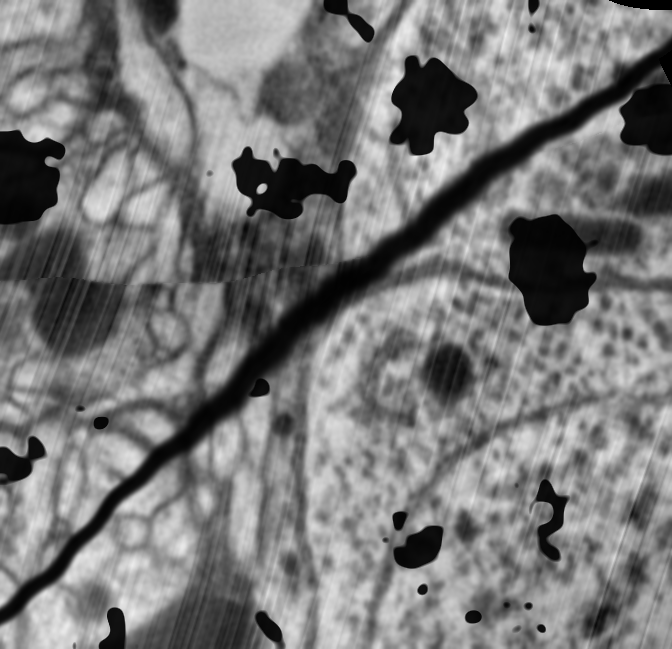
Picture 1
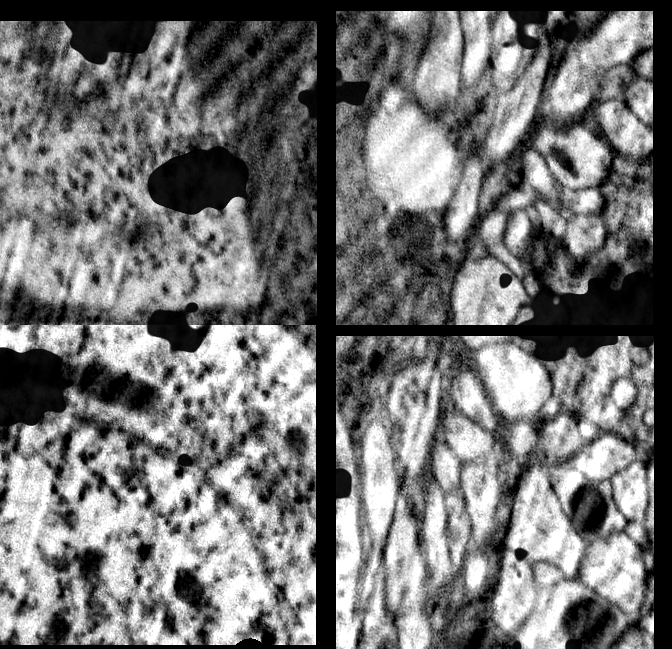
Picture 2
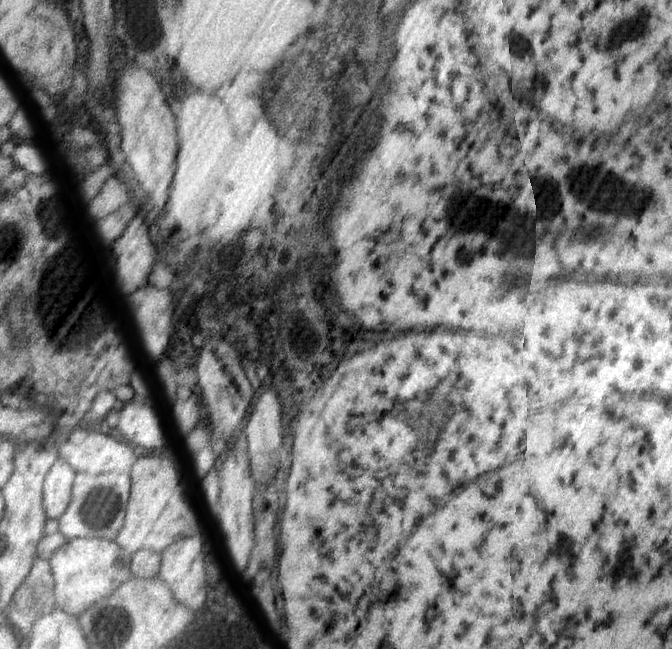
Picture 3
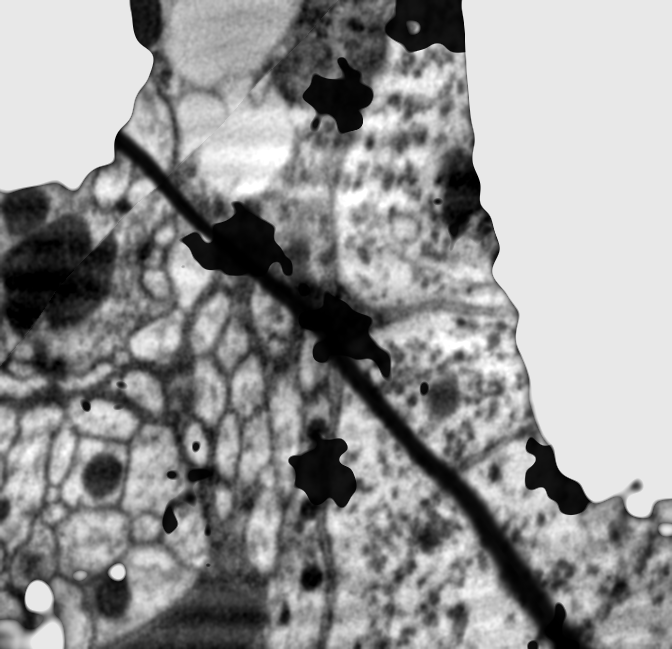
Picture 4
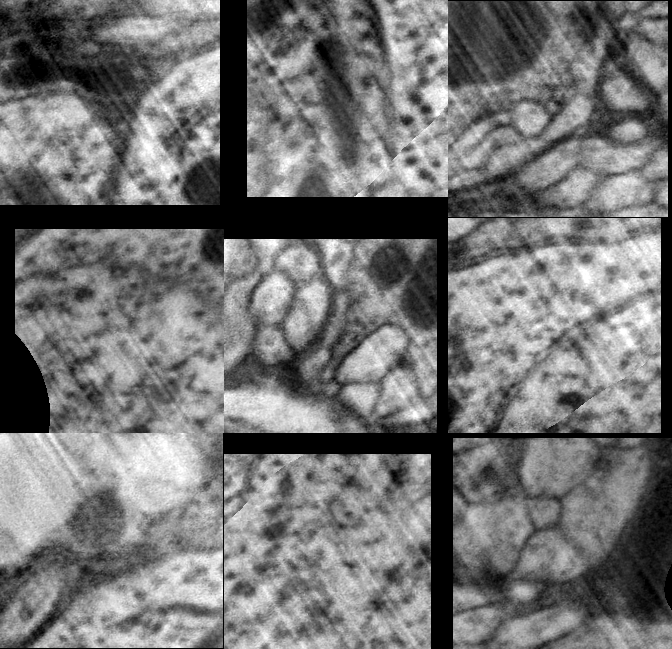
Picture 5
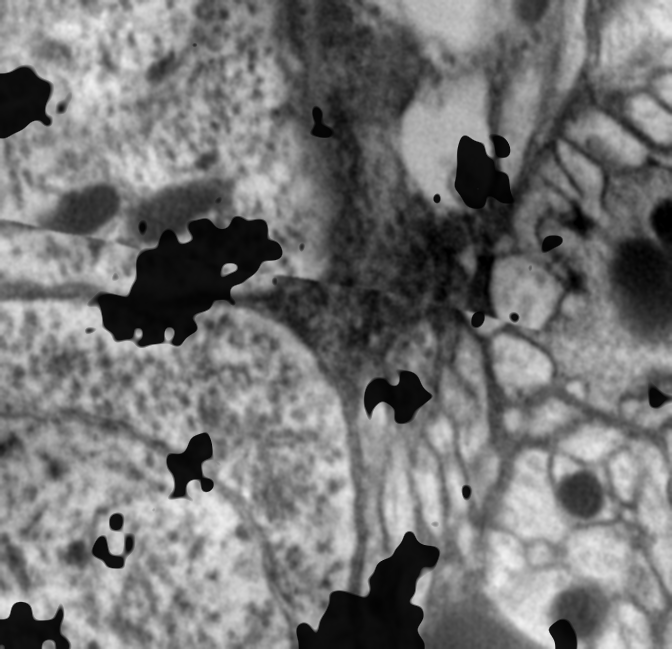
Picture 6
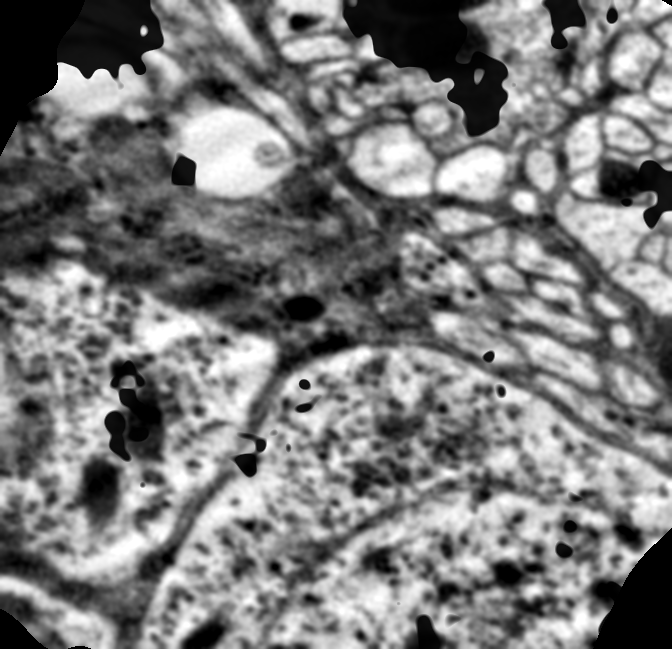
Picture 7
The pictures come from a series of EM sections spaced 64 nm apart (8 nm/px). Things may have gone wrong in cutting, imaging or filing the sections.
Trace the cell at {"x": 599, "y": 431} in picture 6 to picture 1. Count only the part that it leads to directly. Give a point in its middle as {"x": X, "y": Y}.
{"x": 128, "y": 458}

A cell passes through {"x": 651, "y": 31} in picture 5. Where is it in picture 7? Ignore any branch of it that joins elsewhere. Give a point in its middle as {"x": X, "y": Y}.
{"x": 618, "y": 178}

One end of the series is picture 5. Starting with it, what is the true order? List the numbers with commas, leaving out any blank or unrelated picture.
5, 1, 4, 3, 6, 7, 2

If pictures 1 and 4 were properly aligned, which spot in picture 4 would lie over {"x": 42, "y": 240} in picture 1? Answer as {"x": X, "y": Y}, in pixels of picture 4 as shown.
{"x": 53, "y": 223}

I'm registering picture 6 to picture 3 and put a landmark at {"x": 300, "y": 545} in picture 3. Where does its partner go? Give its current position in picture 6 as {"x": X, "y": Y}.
{"x": 337, "y": 512}

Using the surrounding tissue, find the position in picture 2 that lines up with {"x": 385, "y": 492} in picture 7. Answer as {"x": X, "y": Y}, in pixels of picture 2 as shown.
{"x": 195, "y": 447}

